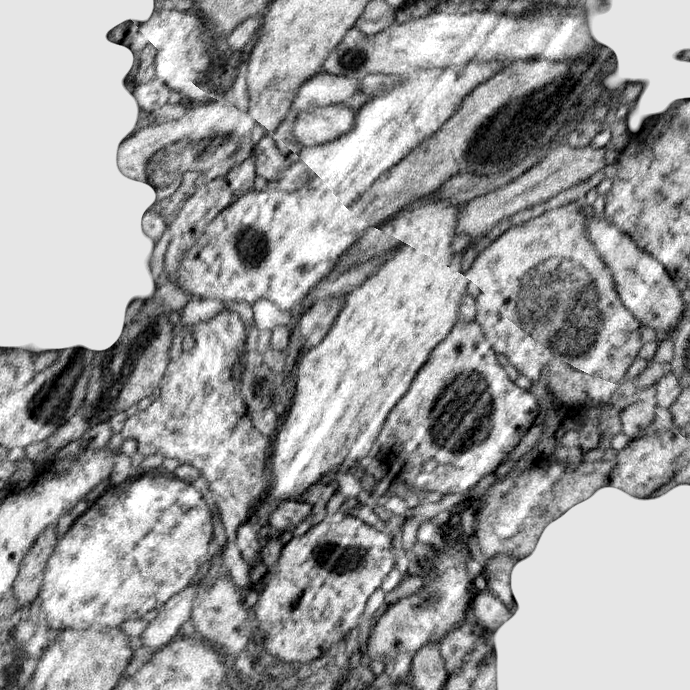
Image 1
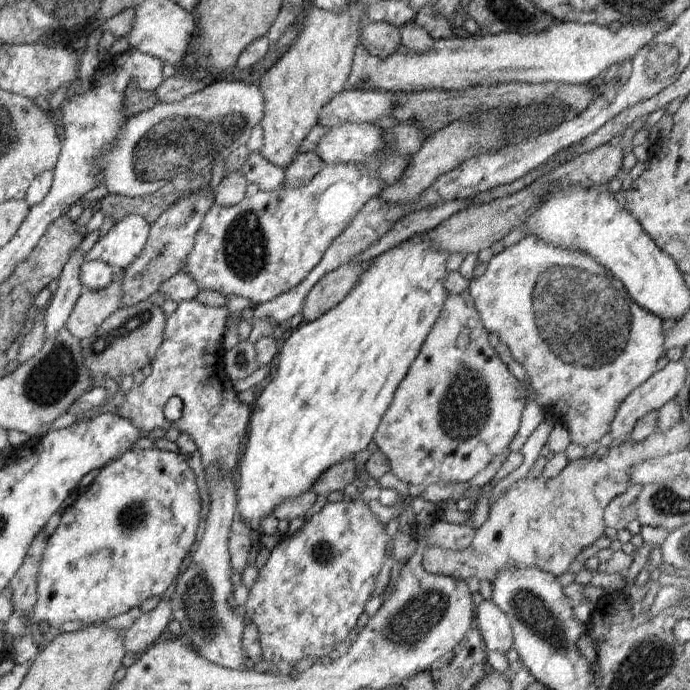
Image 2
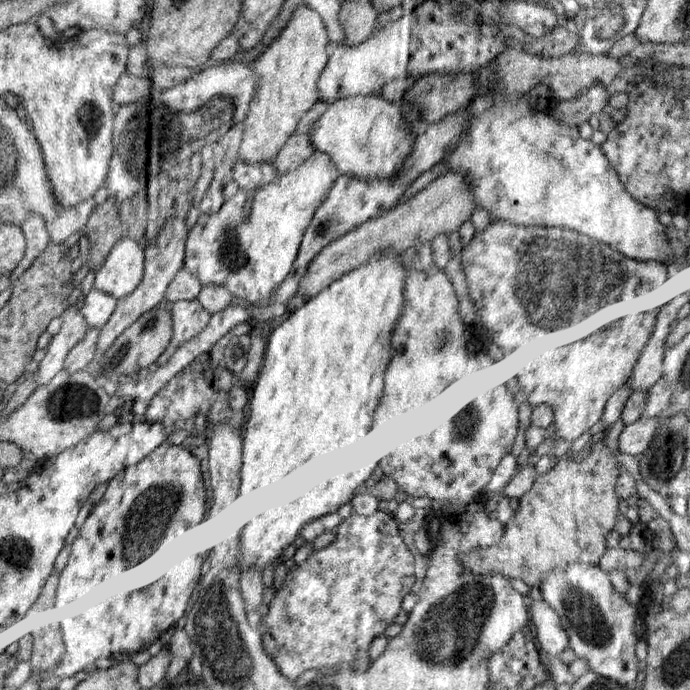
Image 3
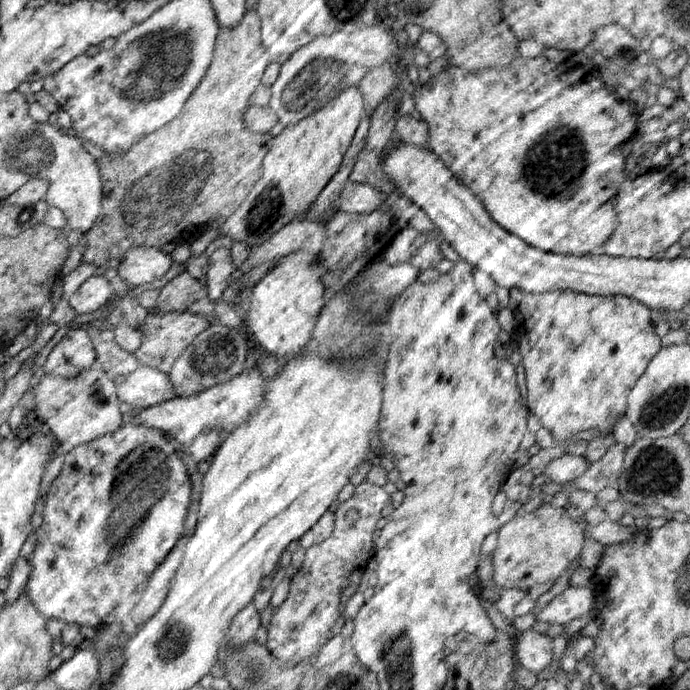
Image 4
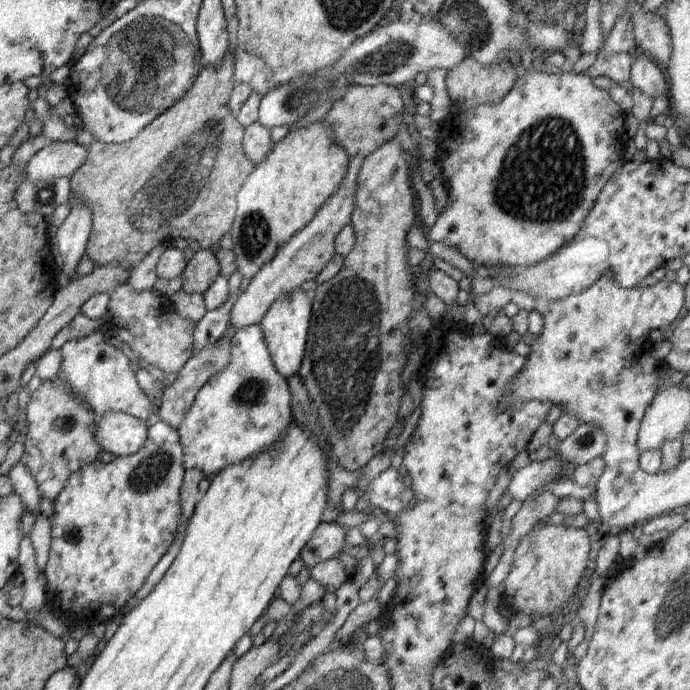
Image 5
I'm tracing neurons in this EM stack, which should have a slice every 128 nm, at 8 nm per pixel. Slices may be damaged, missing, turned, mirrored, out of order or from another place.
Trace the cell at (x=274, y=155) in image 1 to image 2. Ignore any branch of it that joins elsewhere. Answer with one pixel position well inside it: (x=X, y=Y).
(x=258, y=170)

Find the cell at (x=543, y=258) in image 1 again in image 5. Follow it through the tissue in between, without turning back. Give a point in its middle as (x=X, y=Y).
(x=594, y=360)

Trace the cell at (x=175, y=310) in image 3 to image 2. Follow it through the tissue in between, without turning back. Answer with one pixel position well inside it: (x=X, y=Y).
(x=190, y=364)

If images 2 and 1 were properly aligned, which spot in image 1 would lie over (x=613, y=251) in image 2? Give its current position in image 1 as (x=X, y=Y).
(x=593, y=243)

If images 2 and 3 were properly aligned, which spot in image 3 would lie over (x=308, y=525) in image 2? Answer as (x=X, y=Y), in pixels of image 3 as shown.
(x=325, y=537)

